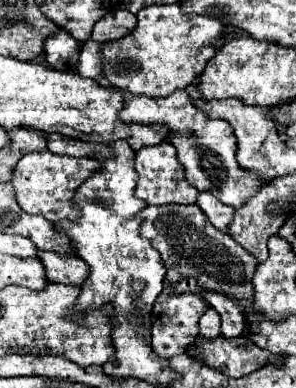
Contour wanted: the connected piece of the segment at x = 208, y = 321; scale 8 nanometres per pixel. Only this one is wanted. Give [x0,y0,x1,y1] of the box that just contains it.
[200,307,220,339]

